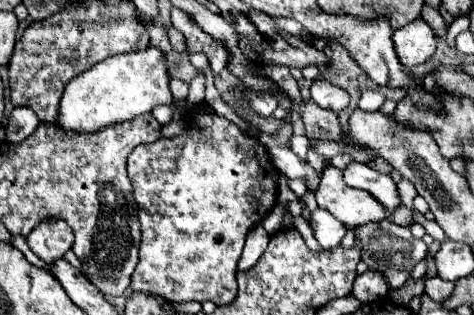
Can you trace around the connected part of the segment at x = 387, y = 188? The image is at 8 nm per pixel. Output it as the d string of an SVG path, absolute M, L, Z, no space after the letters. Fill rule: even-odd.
M352 161L346 171L346 183L350 187L358 187L358 189L366 189L370 191L388 211L388 215L392 215L392 211L400 205L400 197L398 197L398 189L392 181L392 177L382 175L378 171L374 171L372 167L368 167L366 163L356 163Z

